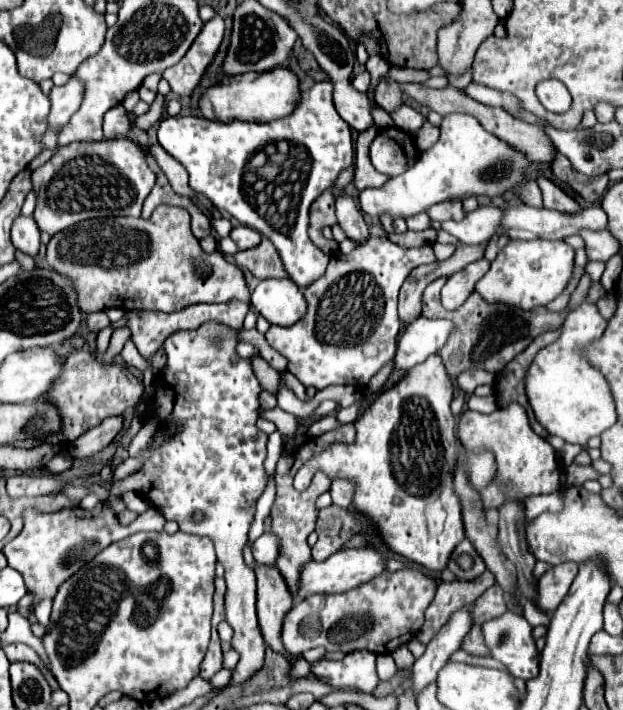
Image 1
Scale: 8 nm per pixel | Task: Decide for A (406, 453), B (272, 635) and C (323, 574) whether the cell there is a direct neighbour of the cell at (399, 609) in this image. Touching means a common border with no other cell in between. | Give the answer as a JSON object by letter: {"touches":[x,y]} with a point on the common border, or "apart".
{"A":{"touches":[421,567]},"B":{"touches":[281,627]},"C":{"touches":[341,592]}}

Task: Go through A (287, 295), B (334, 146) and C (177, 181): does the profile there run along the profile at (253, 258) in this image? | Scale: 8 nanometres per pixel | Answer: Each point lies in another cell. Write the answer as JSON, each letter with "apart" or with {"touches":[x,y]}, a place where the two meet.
{"A":{"touches":[274,278]},"B":{"touches":[279,254]},"C":"apart"}

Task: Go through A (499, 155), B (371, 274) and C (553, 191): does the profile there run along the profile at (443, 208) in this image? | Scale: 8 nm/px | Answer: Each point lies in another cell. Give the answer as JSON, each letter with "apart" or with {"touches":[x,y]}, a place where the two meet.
{"A":{"touches":[442,201]},"B":"apart","C":"apart"}

